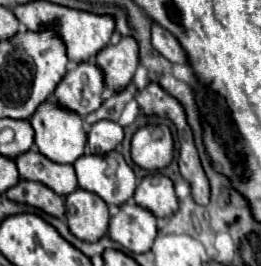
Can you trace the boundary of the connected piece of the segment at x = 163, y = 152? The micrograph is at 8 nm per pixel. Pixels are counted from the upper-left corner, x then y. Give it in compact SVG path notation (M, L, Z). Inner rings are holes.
M144 126L132 138L132 162L144 170L162 170L172 162L174 142L166 126Z

